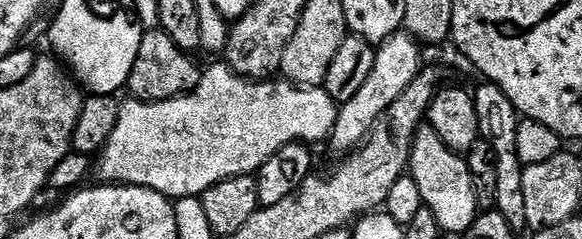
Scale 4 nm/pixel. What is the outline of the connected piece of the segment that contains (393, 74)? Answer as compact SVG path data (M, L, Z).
M405 31L389 36L376 48L373 70L369 73L368 80L356 96L339 107L338 121L334 123L334 129L329 136L329 144L341 152L341 155L356 150L362 144L373 125L386 114L389 105L397 101L397 97L419 76L423 68L419 50L420 44Z

